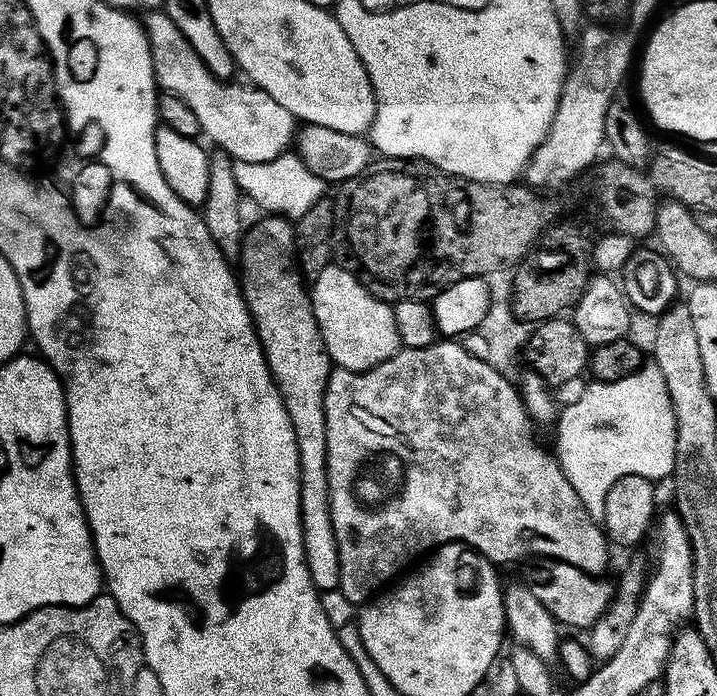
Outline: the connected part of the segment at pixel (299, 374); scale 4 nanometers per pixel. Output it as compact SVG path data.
M268 214L261 218L255 225L249 227L244 234L244 242L240 245L238 257L238 279L244 290L244 301L248 307L248 313L252 316L252 325L256 327L256 333L260 339L260 345L264 351L264 357L268 363L268 369L272 371L272 377L276 385L280 387L280 396L284 399L286 410L290 414L290 422L294 426L294 434L298 442L298 454L300 455L300 521L302 522L302 542L304 543L304 557L306 566L310 570L310 578L314 582L317 592L334 591L340 588L340 551L334 538L334 522L330 518L330 482L328 481L328 463L326 462L326 418L324 417L324 391L328 389L328 377L334 371L332 359L328 356L326 346L322 342L322 334L318 330L318 322L314 318L312 309L312 297L306 287L305 277L302 275L299 264L296 263L296 233L293 225L285 217L279 214Z

